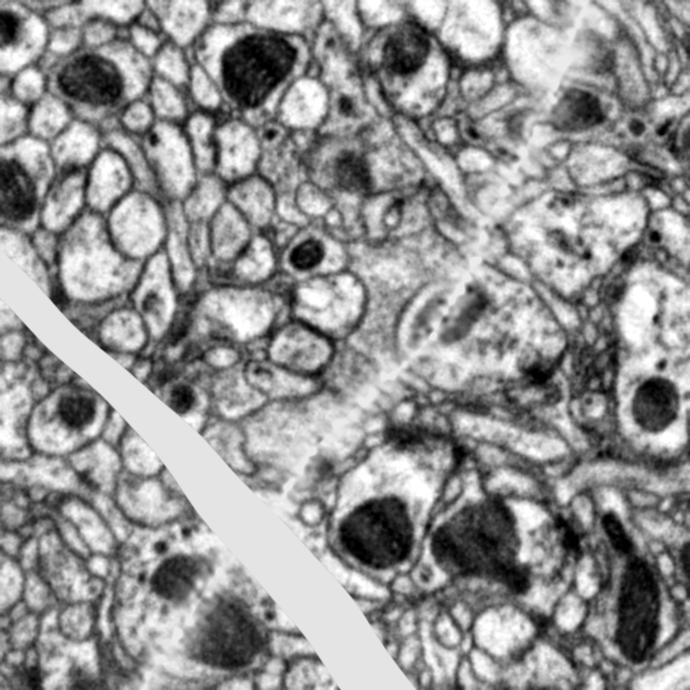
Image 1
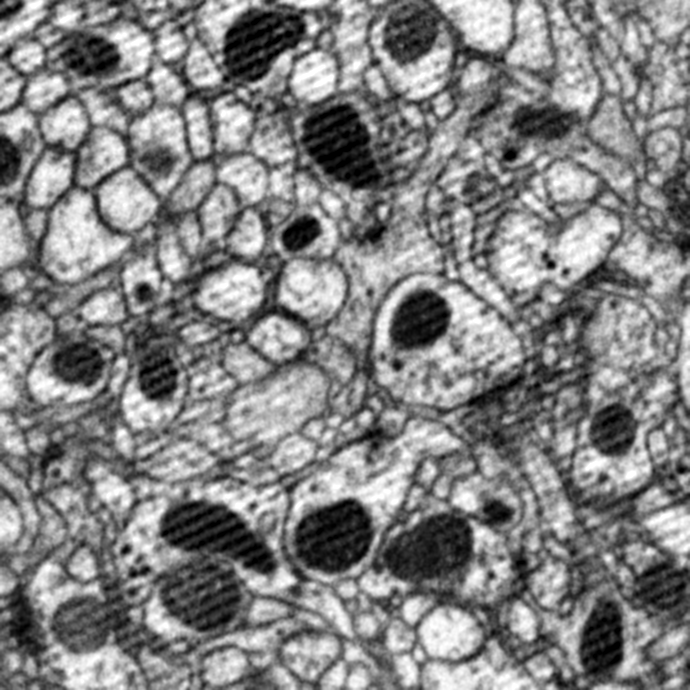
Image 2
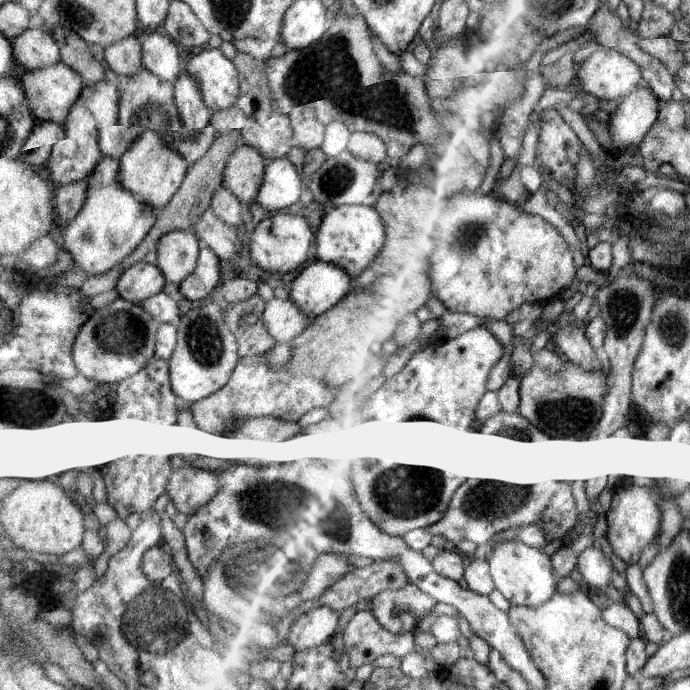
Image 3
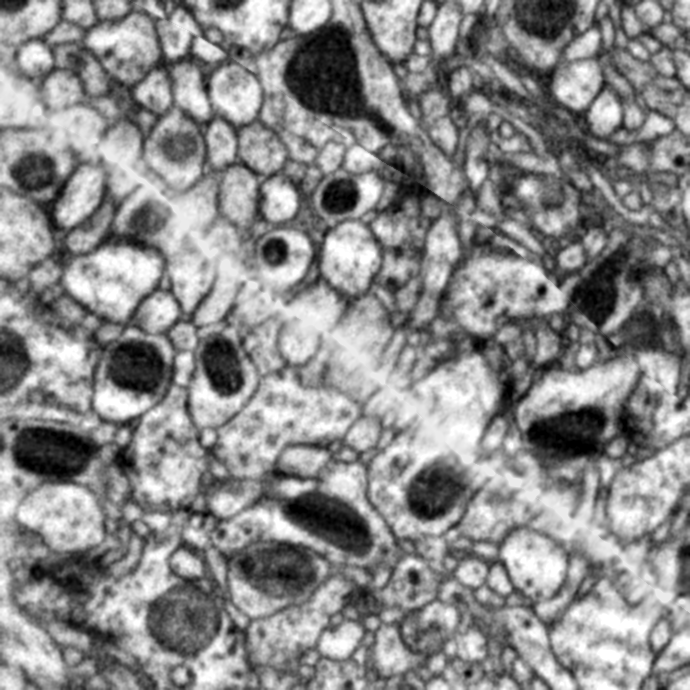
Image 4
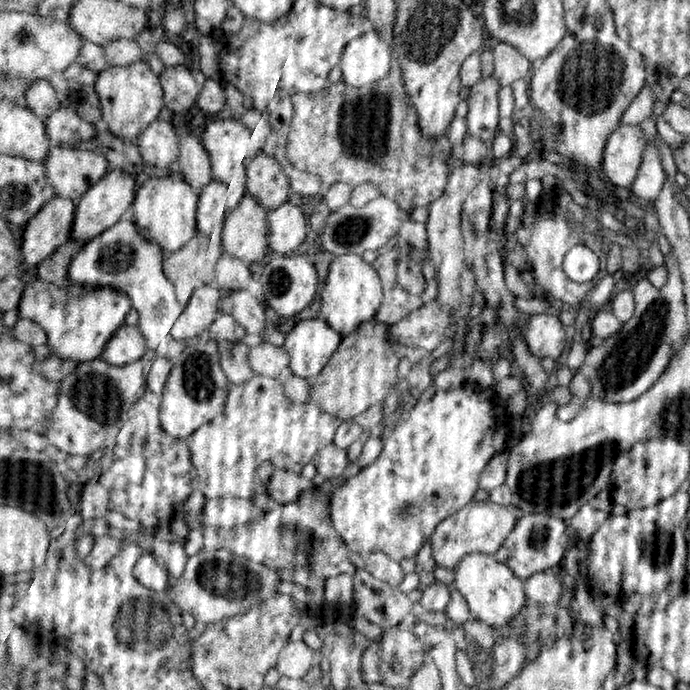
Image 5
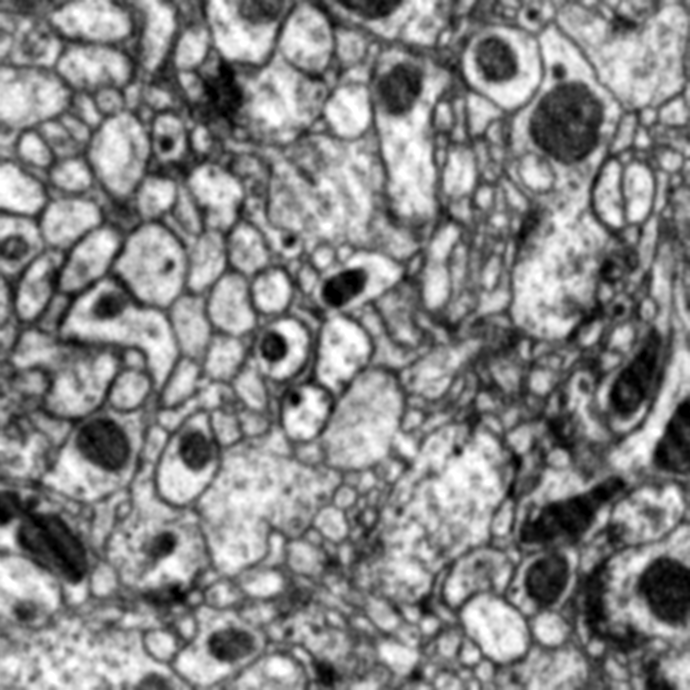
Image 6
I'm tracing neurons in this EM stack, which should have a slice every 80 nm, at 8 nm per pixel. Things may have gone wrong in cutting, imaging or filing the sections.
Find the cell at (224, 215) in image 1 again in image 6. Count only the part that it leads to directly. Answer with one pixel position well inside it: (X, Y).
(231, 305)

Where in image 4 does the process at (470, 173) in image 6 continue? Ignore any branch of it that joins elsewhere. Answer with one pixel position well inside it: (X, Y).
(445, 32)

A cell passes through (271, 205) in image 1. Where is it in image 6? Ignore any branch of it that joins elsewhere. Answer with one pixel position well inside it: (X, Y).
(250, 253)

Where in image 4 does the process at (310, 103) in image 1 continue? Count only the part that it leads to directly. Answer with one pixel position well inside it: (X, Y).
(312, 8)

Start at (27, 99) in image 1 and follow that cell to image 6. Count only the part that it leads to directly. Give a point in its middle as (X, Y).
(34, 150)

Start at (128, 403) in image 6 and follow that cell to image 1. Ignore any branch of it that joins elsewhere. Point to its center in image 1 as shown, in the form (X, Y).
(125, 332)

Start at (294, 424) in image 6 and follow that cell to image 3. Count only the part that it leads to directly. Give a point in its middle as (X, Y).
(321, 287)

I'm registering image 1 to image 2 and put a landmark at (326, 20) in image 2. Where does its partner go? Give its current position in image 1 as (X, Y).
(322, 46)

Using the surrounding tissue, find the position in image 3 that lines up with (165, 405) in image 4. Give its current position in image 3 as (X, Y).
(146, 374)

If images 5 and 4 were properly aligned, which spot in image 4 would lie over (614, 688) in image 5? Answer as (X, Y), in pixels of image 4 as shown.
(662, 644)

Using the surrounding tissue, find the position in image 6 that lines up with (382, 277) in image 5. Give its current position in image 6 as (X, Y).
(371, 332)

